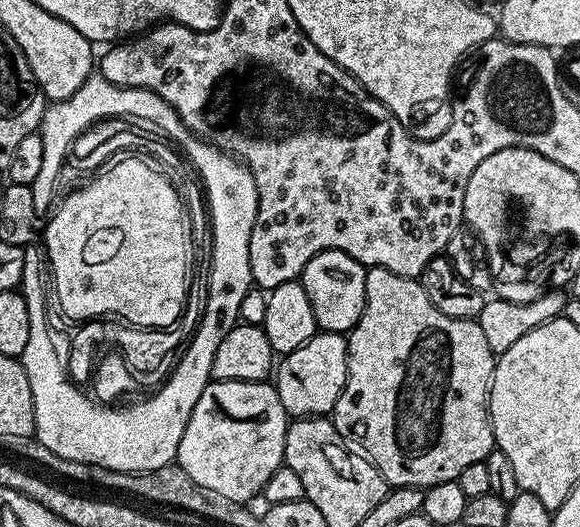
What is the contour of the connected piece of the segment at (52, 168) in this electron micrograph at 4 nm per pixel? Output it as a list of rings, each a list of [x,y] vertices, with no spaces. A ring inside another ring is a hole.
[[[92,75],[76,91],[76,95],[68,95],[68,99],[56,101],[46,106],[46,114],[42,117],[40,132],[44,143],[44,163],[40,167],[40,175],[36,175],[32,186],[34,202],[39,211],[46,211],[55,204],[54,184],[62,173],[62,164],[66,161],[66,152],[71,152],[72,146],[83,130],[97,124],[108,113],[139,113],[139,116],[150,117],[149,123],[159,125],[178,125],[180,131],[187,129],[186,125],[176,115],[176,111],[156,91],[148,91],[140,87],[128,87],[122,89],[116,83],[108,83],[100,75]],[[54,201],[54,202],[53,202]],[[51,204],[51,205],[50,205]],[[50,205],[50,206],[49,206]]]

